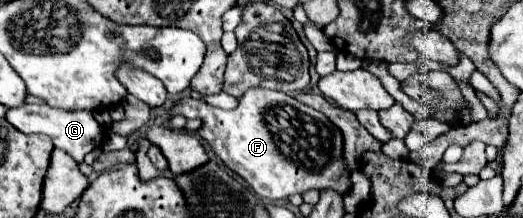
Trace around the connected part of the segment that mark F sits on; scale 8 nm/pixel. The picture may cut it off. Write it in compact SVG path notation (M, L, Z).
M252 88L240 98L236 110L220 110L202 100L186 98L172 108L172 114L184 114L188 120L200 118L202 126L198 134L264 200L282 200L308 190L334 190L340 196L350 194L352 182L344 162L342 132L322 112L300 104L288 94Z

